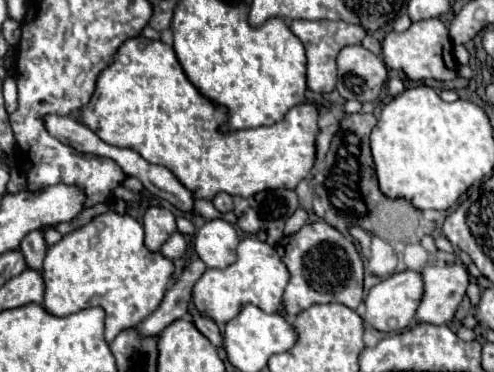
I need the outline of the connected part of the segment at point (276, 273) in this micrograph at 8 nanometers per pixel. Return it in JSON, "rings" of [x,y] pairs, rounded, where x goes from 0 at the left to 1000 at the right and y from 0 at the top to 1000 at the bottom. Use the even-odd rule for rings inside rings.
{"rings":[[[522,640],[486,645],[478,683],[482,694],[474,710],[453,726],[417,726],[389,774],[389,806],[397,833],[429,855],[445,882],[453,882],[457,866],[482,849],[482,839],[498,817],[514,817],[538,839],[559,839],[571,812],[579,753],[587,747],[559,672]]]}

